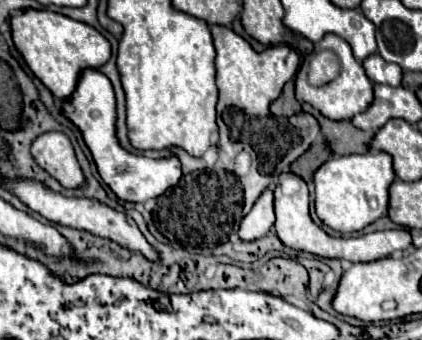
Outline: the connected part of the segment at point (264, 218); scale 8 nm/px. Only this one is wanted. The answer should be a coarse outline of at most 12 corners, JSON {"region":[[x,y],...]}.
{"region":[[273,188],[241,220],[239,238],[257,240],[275,222]]}

